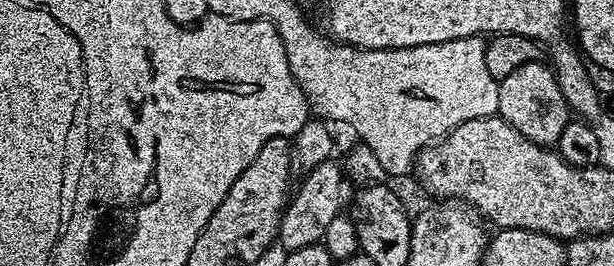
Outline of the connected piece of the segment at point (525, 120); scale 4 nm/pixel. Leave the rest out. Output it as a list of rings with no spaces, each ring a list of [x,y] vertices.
[[[545,63],[525,64],[508,78],[498,81],[498,103],[497,115],[507,120],[524,138],[543,146],[557,145],[560,134],[564,134],[564,126],[570,123],[572,113],[569,104],[564,102],[564,94],[560,94],[558,77],[554,75],[553,67]]]

